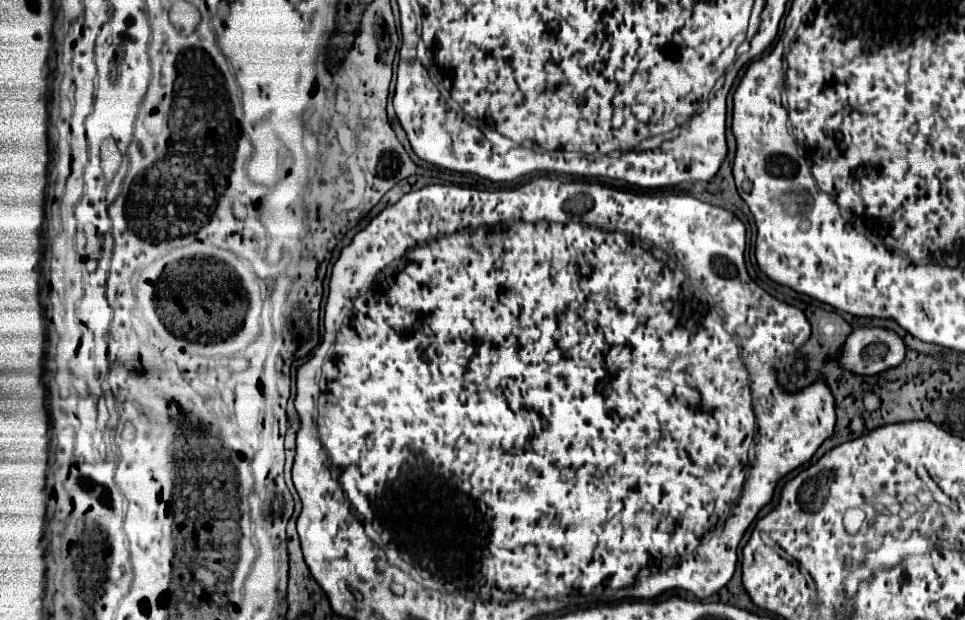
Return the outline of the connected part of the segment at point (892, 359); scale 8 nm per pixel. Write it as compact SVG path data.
M885 327L855 329L841 355L841 365L859 375L875 375L889 367L897 367L905 359L907 347L903 339Z

